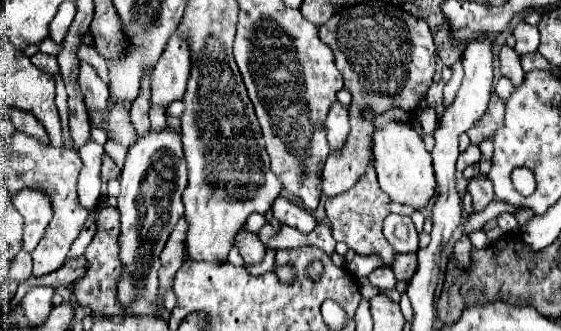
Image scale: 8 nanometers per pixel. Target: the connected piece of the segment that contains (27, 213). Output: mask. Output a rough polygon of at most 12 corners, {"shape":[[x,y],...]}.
{"shape":[[22,190],[20,212],[26,220],[22,250],[32,252],[50,218],[50,198]]}

